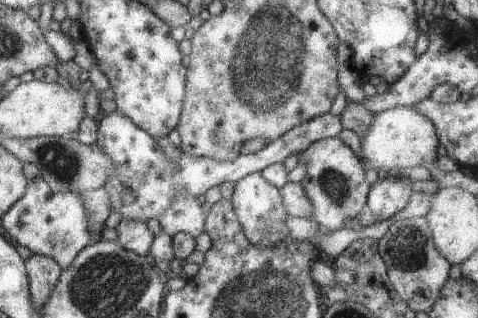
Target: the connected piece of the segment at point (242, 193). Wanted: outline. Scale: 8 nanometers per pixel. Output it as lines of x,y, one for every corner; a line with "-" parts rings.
260,172
246,175
236,181
232,204
245,237
259,249
273,248
290,235
286,222
288,213
280,189
265,181

